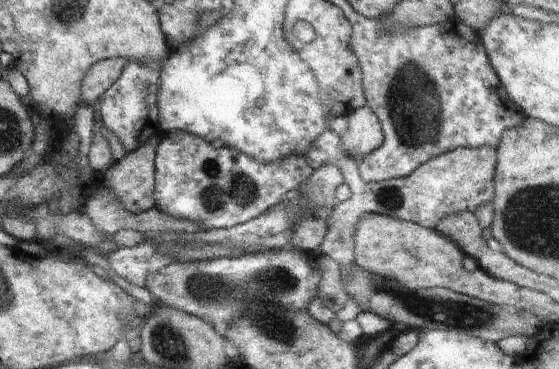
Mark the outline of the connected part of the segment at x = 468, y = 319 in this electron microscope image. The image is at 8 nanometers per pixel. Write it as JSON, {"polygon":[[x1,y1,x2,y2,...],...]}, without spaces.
{"polygon":[[354,267,353,276,348,279,339,271,340,283,344,293,350,299,354,299,364,312,370,312,382,319,388,319,395,327,398,323,405,325,407,329,418,331,436,329,451,330,460,334,478,337,484,341,495,344,510,336,534,336,543,321,540,321,530,312,523,312,512,307,500,307,492,305,448,288,421,288,406,289,404,285,372,275,360,267]]}

